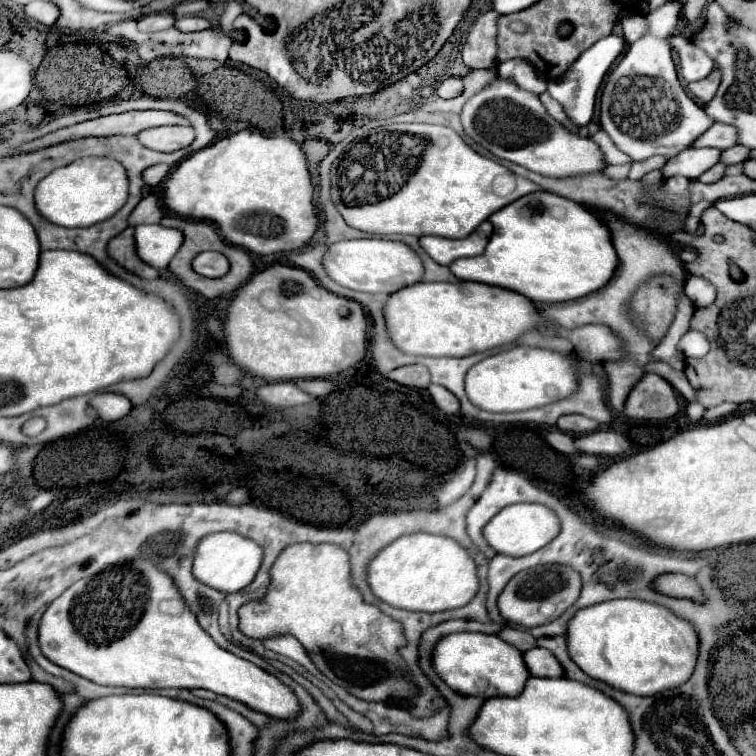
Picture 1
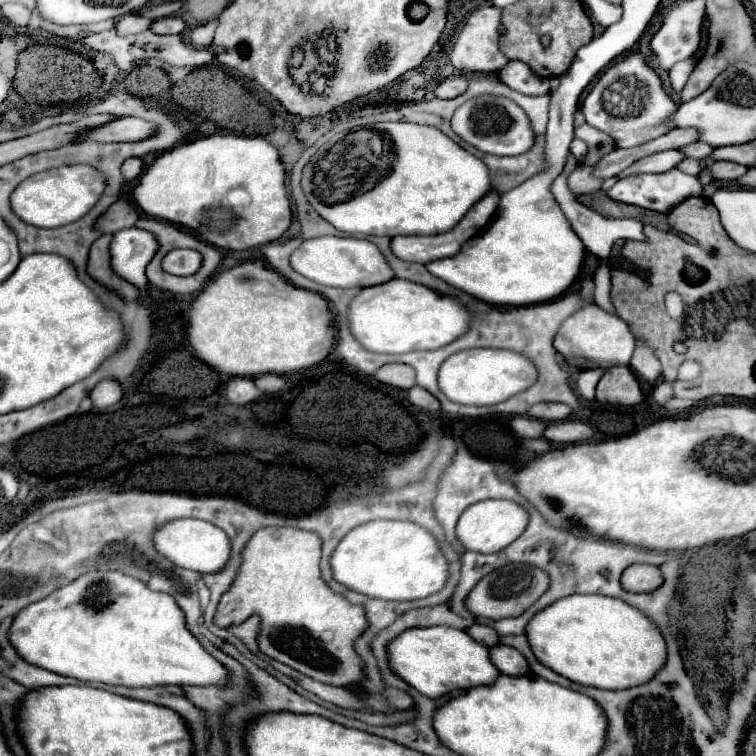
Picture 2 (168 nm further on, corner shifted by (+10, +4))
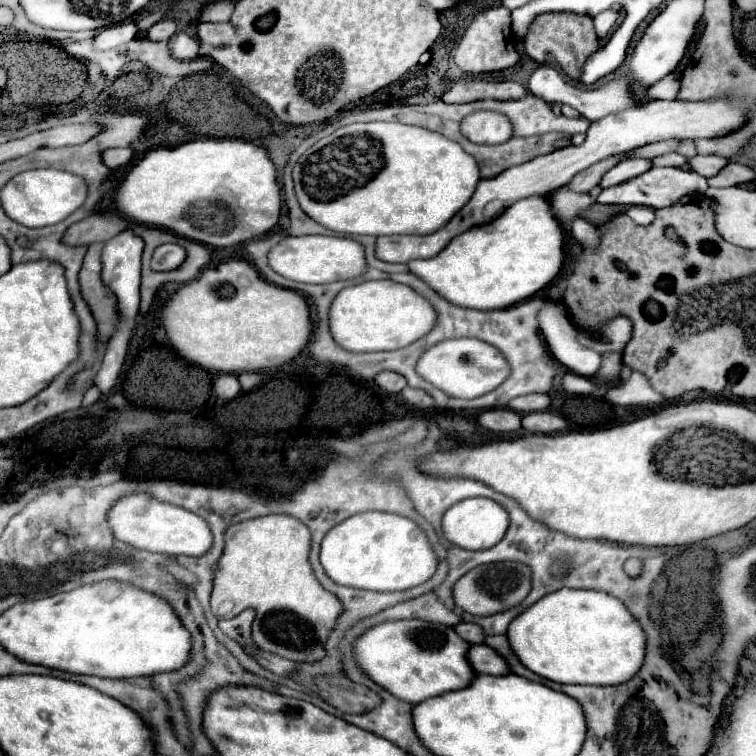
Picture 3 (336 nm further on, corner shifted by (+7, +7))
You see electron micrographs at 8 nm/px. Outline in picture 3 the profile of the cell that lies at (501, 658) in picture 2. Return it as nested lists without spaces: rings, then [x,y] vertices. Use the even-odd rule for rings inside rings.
[[[479,644],[479,646],[471,646],[469,650],[469,660],[473,664],[473,668],[479,674],[493,674],[493,676],[505,676],[509,674],[509,664],[507,660],[497,654],[491,646],[487,644]]]

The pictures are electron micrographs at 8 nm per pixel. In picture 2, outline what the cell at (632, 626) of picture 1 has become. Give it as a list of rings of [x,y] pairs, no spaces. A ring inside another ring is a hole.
[[[568,595],[542,609],[526,629],[536,659],[554,673],[598,689],[630,689],[650,681],[666,663],[666,645],[656,625],[622,599]]]

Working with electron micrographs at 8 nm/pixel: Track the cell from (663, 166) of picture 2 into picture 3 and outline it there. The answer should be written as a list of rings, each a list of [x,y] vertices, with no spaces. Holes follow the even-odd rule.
[[[629,158],[629,160],[623,160],[623,162],[619,162],[619,166],[615,166],[613,170],[609,170],[603,176],[601,188],[609,188],[609,186],[621,184],[621,182],[625,182],[629,178],[635,178],[635,176],[647,172],[651,166],[653,164],[651,164],[649,158]]]

